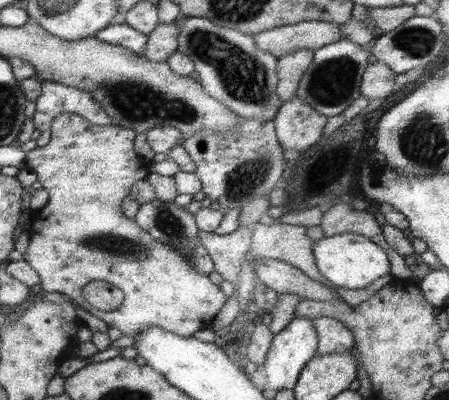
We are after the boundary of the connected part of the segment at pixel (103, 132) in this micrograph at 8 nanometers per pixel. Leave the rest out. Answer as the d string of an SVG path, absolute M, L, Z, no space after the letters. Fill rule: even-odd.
M63 113L53 118L47 144L26 153L27 169L35 173L48 199L43 207L30 212L29 245L22 255L23 261L37 273L41 294L57 292L68 296L87 314L117 328L125 336L137 336L147 326L159 326L177 336L191 337L193 332L211 326L212 319L228 298L209 281L207 275L199 273L186 256L153 239L137 226L134 219L125 218L122 213L121 201L128 196L131 184L149 174L147 162L133 151L135 135L133 129L120 128L115 124L93 125L75 114ZM93 280L110 282L123 293L122 303L114 311L92 310L81 296L83 285Z

